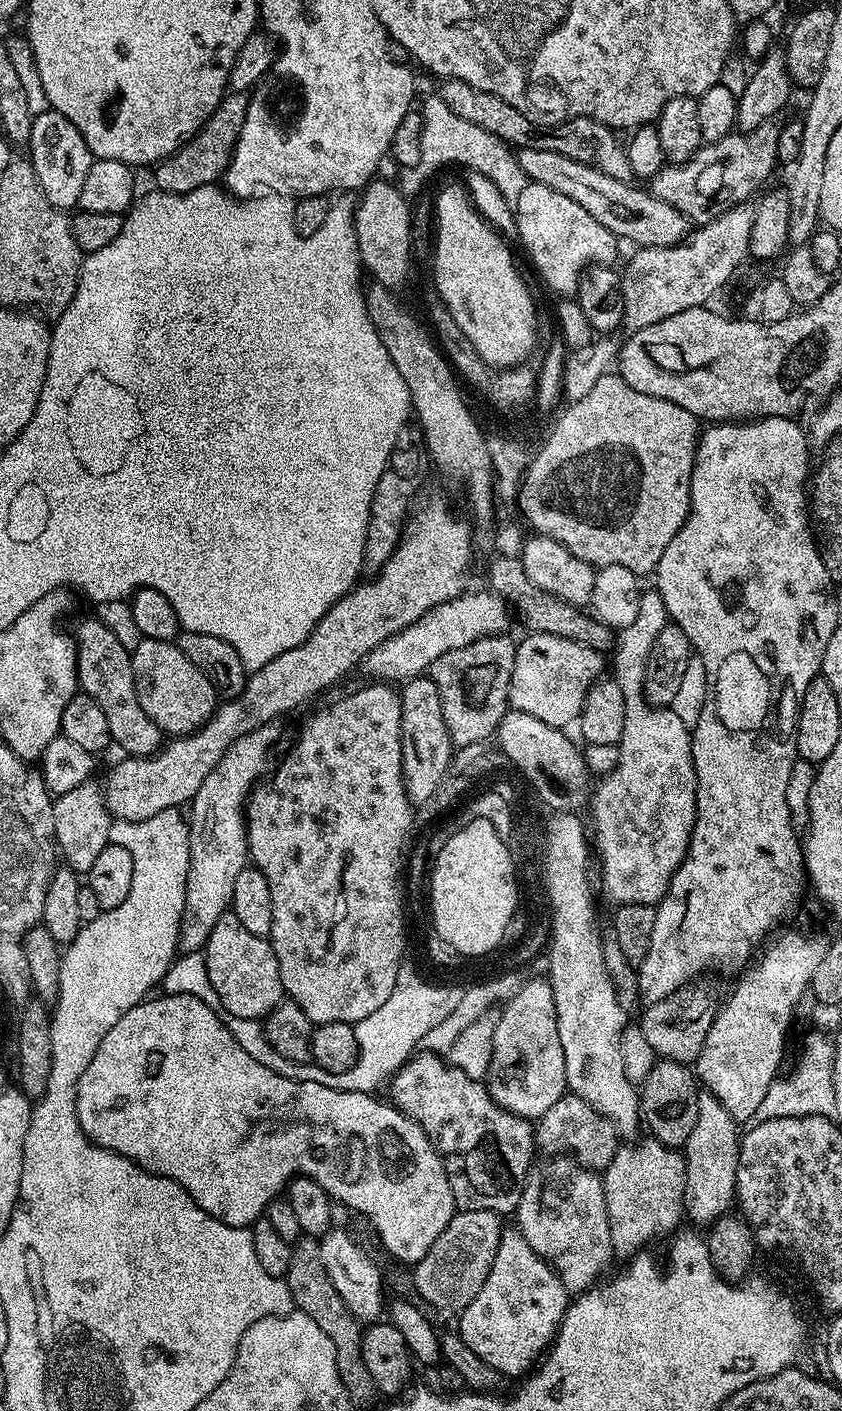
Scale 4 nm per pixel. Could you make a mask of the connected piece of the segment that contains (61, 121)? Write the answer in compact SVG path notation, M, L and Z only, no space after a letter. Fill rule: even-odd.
M36 112L32 118L26 151L34 166L34 174L38 174L38 186L42 186L42 194L50 198L55 208L75 209L82 198L82 186L86 183L86 174L94 159L78 126L74 126L74 122L70 122L70 118L66 118L61 112Z

